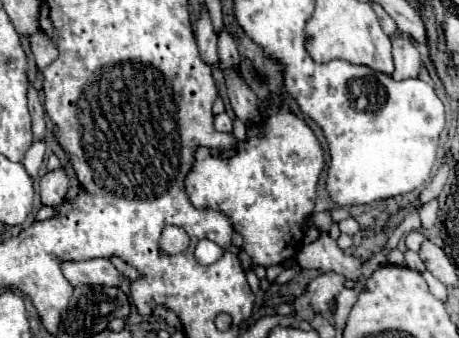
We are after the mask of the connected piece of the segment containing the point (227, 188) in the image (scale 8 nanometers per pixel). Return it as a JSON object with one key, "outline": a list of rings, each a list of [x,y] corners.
{"outline":[[[268,105],[268,119],[264,127],[250,127],[250,139],[238,145],[238,153],[230,159],[216,159],[208,149],[196,149],[194,167],[186,177],[186,189],[196,207],[212,207],[224,211],[234,229],[244,237],[244,251],[252,257],[254,265],[278,265],[288,257],[298,255],[304,237],[304,219],[314,209],[316,183],[324,167],[324,149],[320,147],[312,129],[288,109],[274,109]]]}

